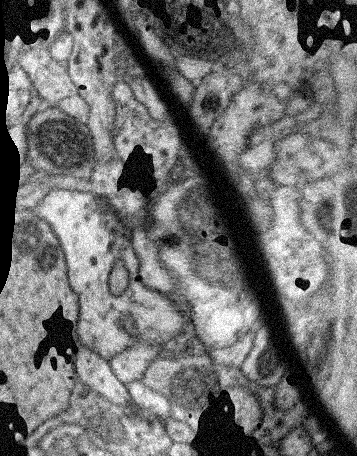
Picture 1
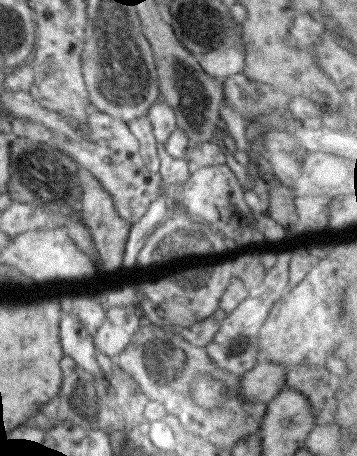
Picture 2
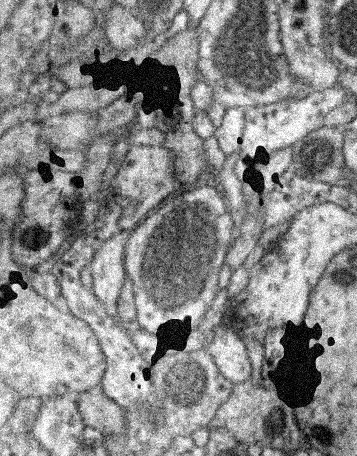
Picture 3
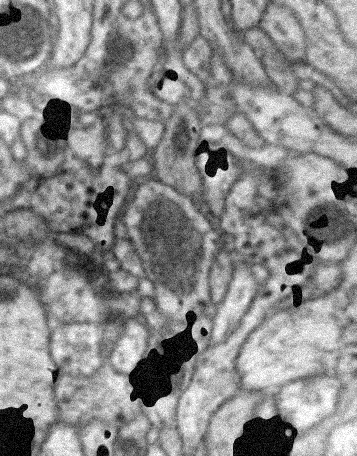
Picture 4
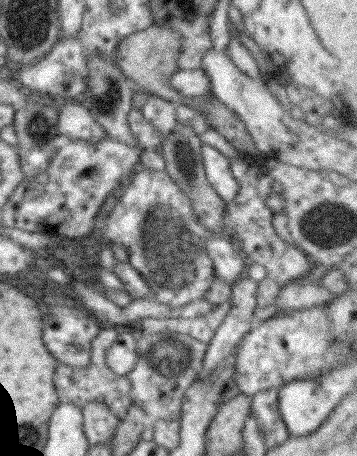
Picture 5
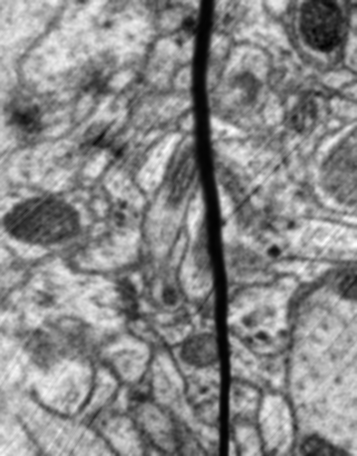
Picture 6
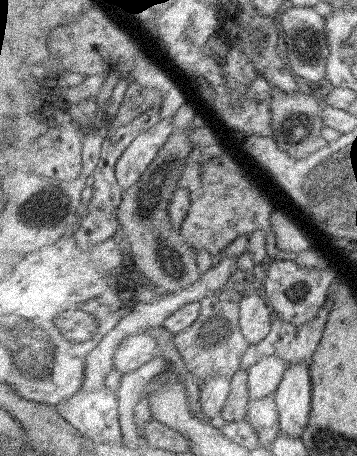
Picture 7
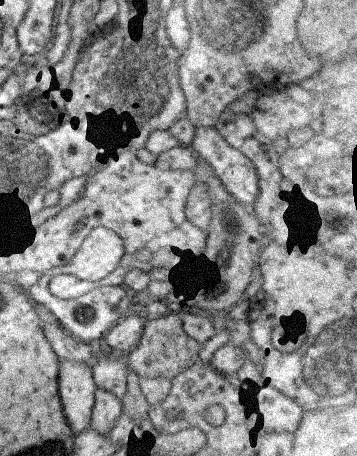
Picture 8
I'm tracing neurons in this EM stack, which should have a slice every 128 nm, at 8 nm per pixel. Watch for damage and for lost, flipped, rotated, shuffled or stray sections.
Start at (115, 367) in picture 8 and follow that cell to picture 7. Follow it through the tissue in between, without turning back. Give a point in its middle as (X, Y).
(264, 377)

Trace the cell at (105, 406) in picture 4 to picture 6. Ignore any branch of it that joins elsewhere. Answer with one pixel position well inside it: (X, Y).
(266, 373)

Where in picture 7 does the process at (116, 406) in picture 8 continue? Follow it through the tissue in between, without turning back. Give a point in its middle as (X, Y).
(262, 416)

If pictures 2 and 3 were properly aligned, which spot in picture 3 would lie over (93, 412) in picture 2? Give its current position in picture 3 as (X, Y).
(263, 440)

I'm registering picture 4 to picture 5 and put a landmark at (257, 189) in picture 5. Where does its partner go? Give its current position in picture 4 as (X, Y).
(255, 181)

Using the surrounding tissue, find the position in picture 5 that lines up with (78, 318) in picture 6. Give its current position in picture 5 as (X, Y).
(297, 320)

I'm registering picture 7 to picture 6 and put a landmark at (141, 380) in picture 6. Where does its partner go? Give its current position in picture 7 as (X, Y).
(132, 380)

